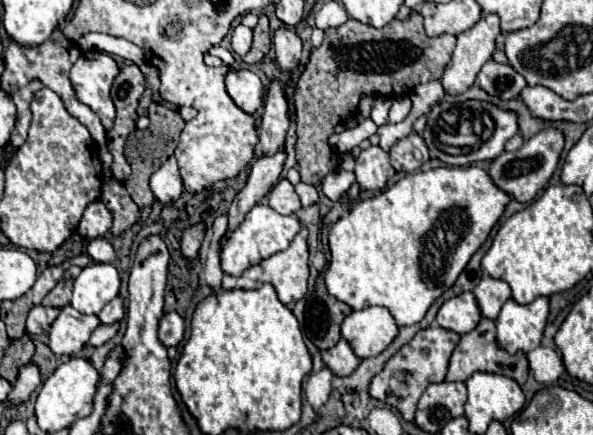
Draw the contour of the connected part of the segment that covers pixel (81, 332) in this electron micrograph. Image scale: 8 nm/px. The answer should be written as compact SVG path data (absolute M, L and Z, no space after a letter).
M65 305L49 331L51 351L55 355L77 355L99 323L97 315L81 315L71 305Z

